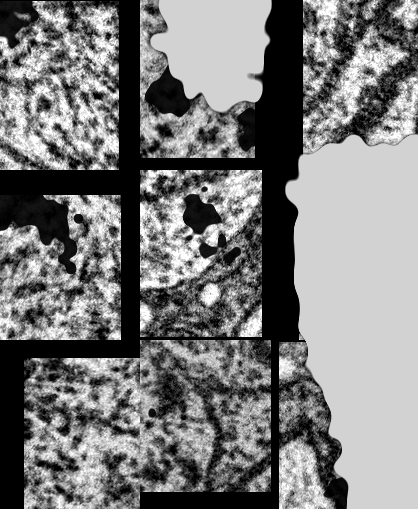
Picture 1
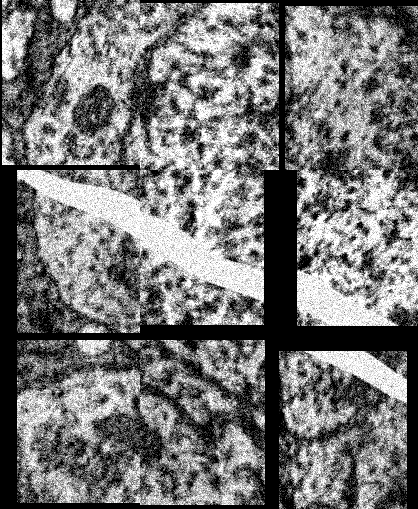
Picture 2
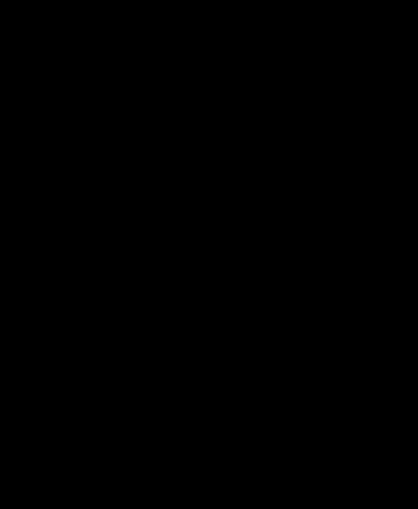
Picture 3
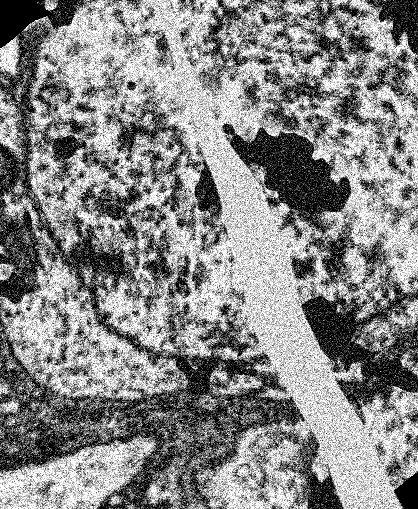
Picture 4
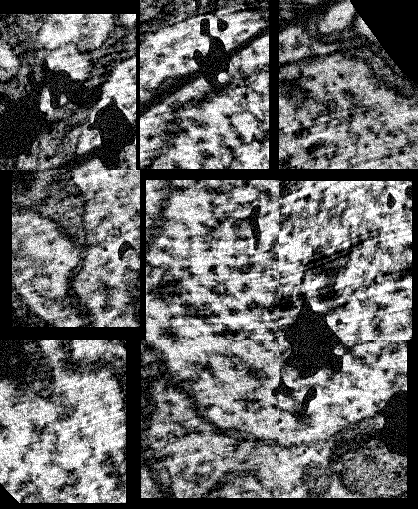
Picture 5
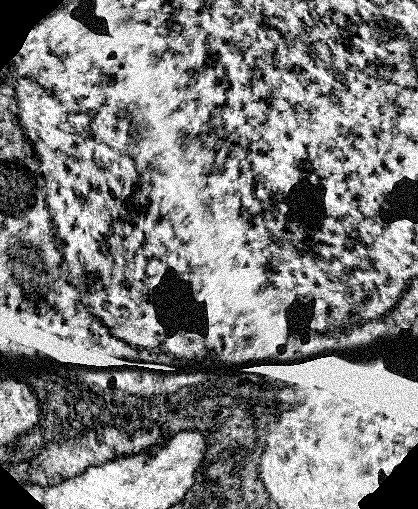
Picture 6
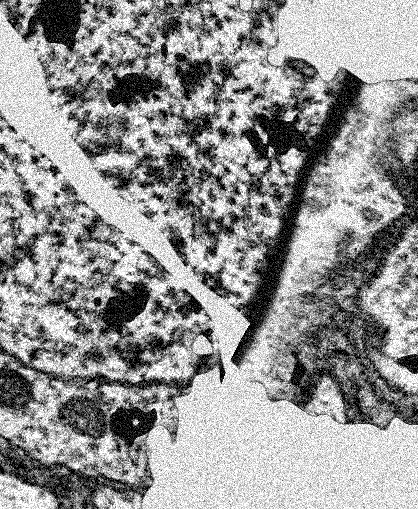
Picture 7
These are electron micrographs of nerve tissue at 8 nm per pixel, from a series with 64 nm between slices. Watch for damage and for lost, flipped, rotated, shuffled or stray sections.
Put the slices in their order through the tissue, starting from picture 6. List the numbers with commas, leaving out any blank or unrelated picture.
6, 4, 7, 1, 2, 5

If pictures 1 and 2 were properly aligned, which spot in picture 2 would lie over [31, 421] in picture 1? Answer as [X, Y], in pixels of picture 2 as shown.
[236, 178]

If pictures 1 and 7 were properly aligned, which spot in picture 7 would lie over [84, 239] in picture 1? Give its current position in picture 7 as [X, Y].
[139, 34]

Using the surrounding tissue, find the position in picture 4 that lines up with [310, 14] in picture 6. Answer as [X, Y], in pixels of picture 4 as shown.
[319, 31]

